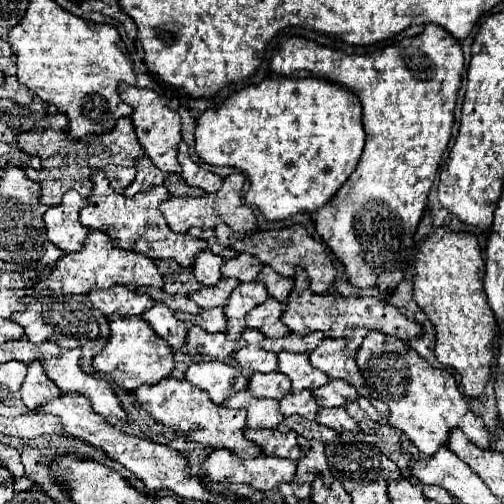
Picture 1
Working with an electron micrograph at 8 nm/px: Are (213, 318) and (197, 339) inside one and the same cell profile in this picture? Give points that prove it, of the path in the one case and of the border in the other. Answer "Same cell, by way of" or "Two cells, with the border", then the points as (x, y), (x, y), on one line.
Two cells, with the border (190, 326), (201, 327), (204, 331), (207, 331), (208, 333), (226, 334)

